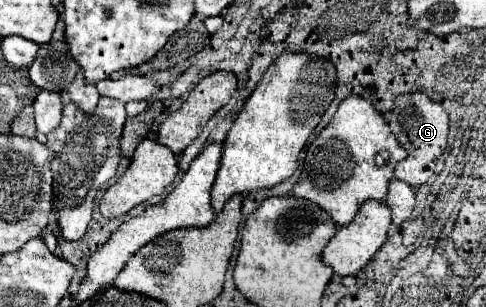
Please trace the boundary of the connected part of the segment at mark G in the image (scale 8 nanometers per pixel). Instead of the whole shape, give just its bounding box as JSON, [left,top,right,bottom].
[388,93,448,187]

